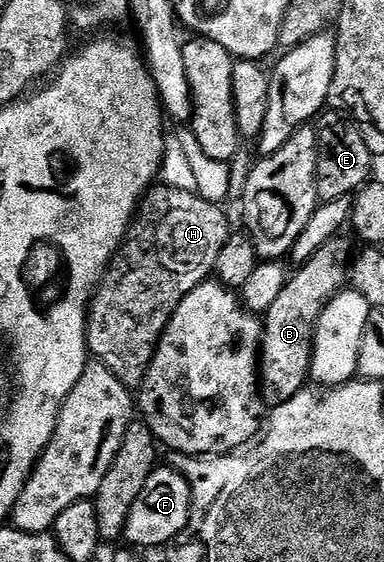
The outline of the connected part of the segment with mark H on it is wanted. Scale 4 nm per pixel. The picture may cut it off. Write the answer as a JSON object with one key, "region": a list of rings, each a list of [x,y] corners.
{"region":[[[162,185],[152,186],[147,194],[143,196],[137,208],[137,214],[127,229],[126,239],[119,244],[118,252],[111,259],[106,271],[103,272],[103,278],[100,279],[94,295],[91,296],[91,302],[87,309],[87,349],[98,362],[105,364],[129,389],[138,388],[139,384],[142,383],[143,375],[149,369],[149,365],[155,356],[155,347],[159,344],[163,331],[169,325],[171,315],[177,309],[177,305],[181,305],[181,301],[185,301],[185,297],[189,293],[193,293],[193,289],[197,289],[197,285],[208,282],[212,278],[221,248],[224,247],[228,237],[233,234],[233,227],[227,224],[227,215],[222,211],[223,209],[220,204],[210,203],[193,192]]]}

